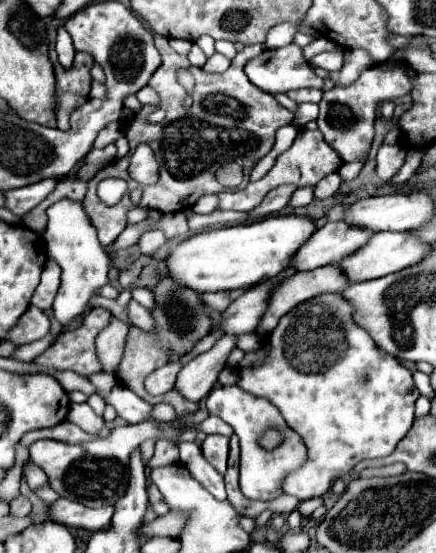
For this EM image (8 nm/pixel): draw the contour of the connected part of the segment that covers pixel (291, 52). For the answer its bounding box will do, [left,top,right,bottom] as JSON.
[244,43,324,93]

